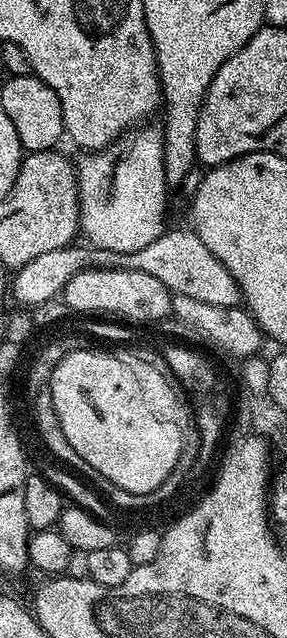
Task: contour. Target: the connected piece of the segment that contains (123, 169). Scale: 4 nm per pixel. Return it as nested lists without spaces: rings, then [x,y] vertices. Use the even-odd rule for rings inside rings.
[[[145,128],[134,129],[104,150],[85,152],[81,159],[76,159],[77,201],[81,203],[79,230],[90,238],[88,241],[94,247],[111,252],[135,252],[147,248],[166,229],[167,183],[161,130],[141,129]]]

